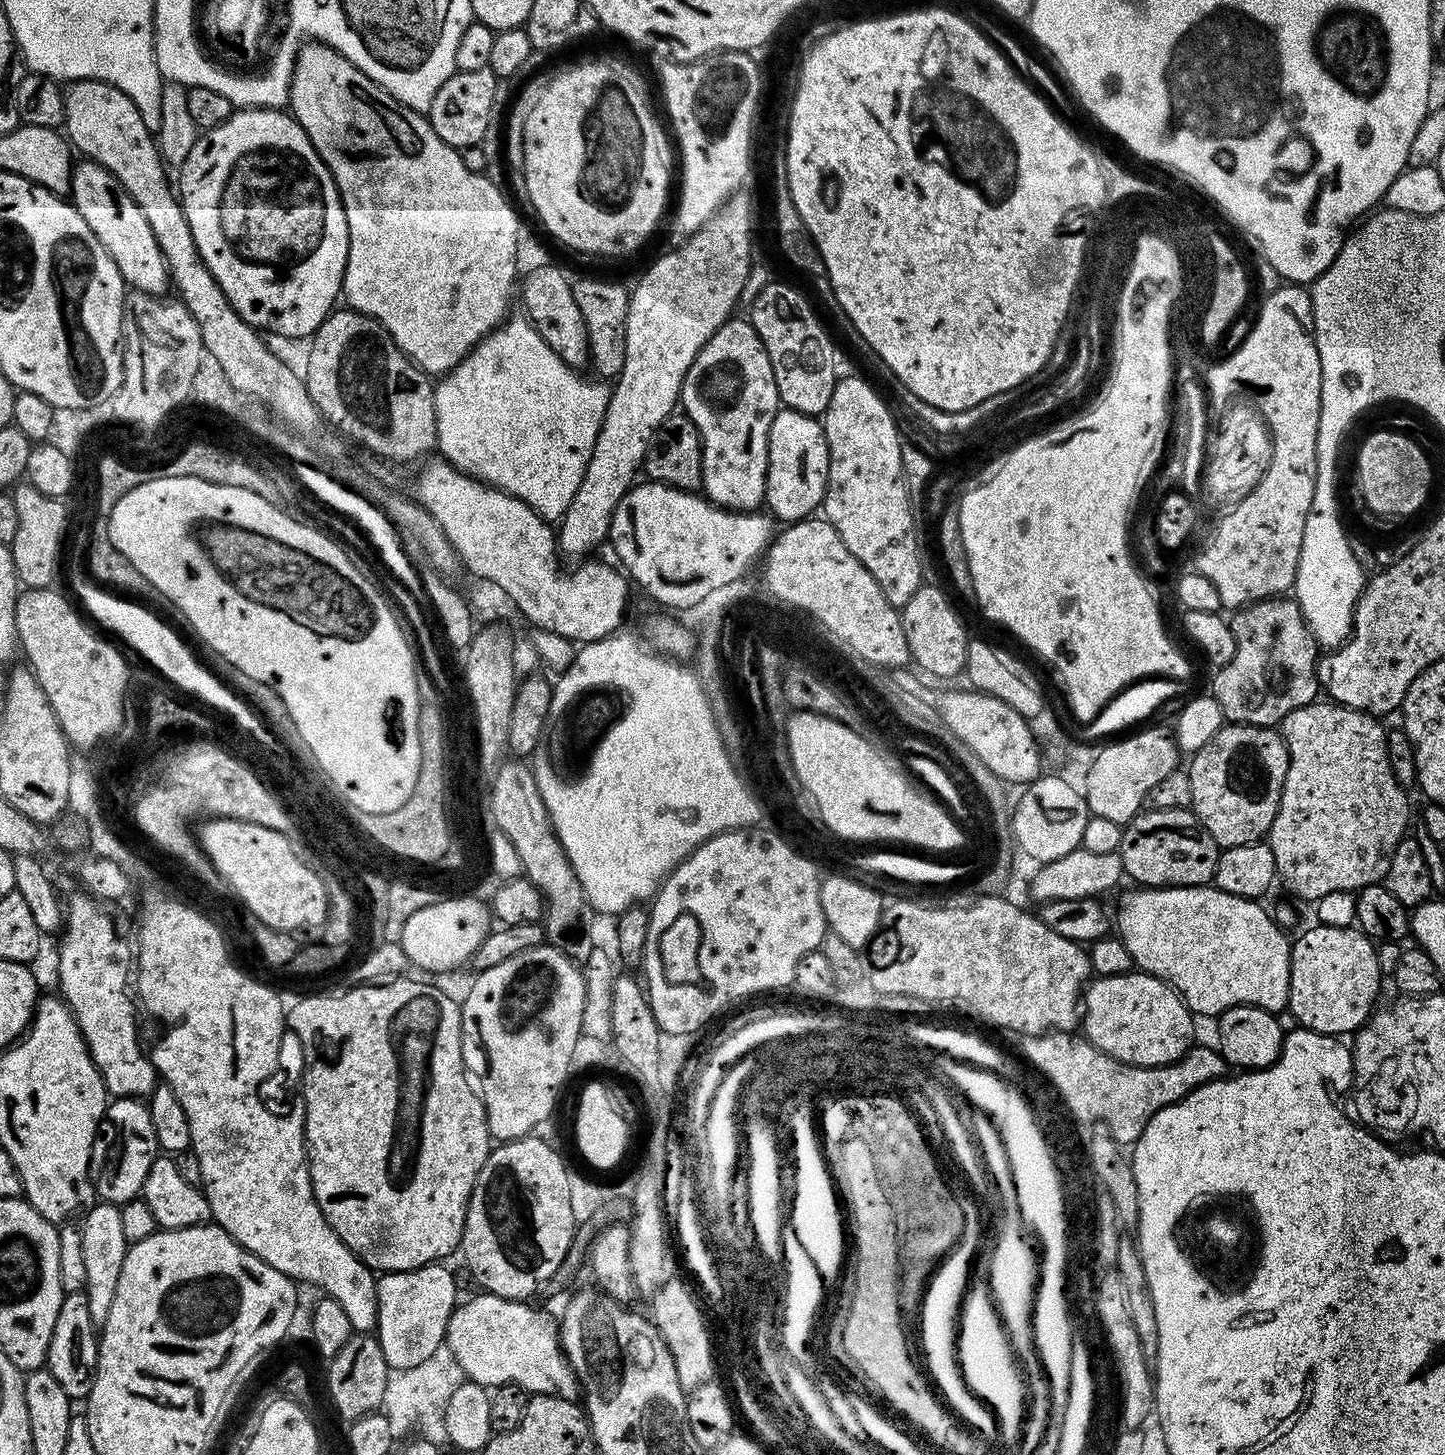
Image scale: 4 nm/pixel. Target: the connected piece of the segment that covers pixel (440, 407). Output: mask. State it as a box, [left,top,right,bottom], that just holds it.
[434,319,610,518]

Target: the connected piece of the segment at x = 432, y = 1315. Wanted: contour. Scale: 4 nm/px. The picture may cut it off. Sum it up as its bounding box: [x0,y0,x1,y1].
[375,1263,458,1370]

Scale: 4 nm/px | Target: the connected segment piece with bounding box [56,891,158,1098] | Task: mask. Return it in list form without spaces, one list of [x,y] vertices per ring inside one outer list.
[[[80,892],[74,893],[68,902],[66,900],[63,927],[58,936],[60,938],[60,949],[56,952],[56,976],[60,979],[58,995],[72,1011],[72,1016],[76,1019],[76,1024],[80,1027],[80,1033],[88,1047],[91,1060],[95,1062],[109,1095],[114,1098],[118,1096],[144,1098],[151,1095],[155,1088],[158,1073],[151,1059],[145,1052],[143,1054],[140,1048],[142,1039],[138,1033],[138,1023],[136,1024],[137,1005],[130,995],[130,973],[134,968],[134,948],[129,941],[127,944],[116,933],[115,922],[99,908],[101,905],[91,895]]]

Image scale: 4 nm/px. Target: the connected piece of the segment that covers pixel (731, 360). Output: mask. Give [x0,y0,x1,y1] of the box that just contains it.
[678,318,782,512]

